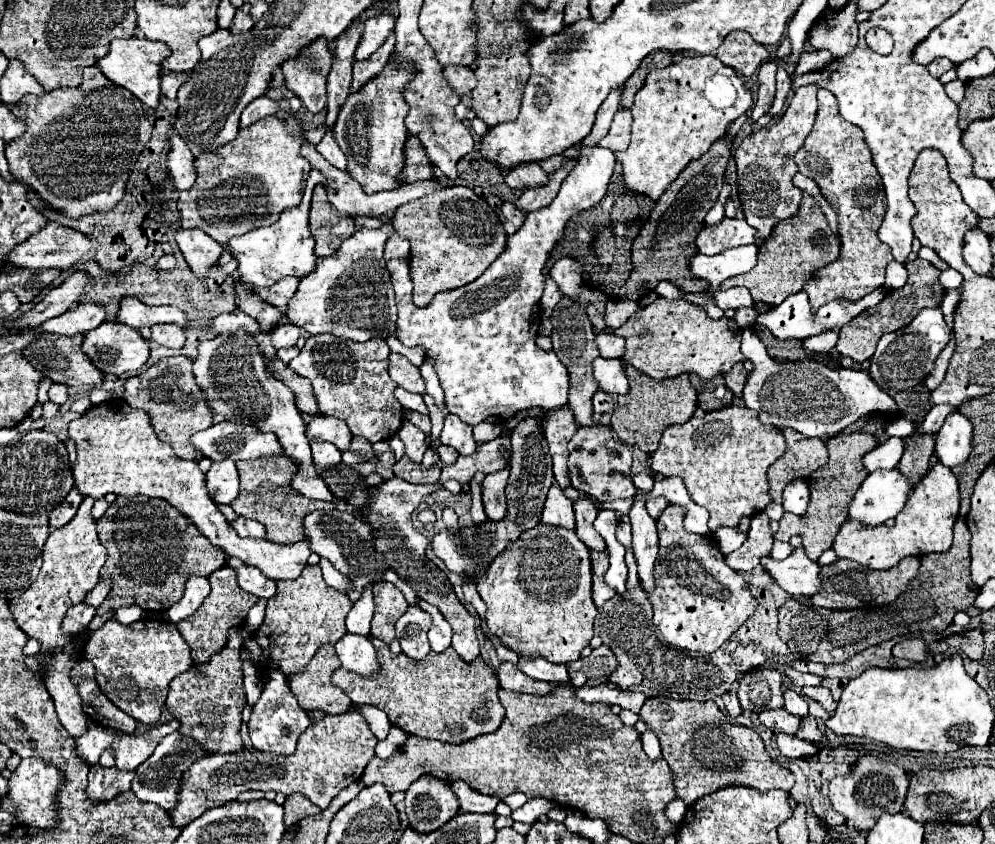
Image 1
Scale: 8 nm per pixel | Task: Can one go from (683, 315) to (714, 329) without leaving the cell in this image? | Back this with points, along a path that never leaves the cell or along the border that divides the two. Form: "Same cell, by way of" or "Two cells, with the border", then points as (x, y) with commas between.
Same cell, by way of (700, 330)

